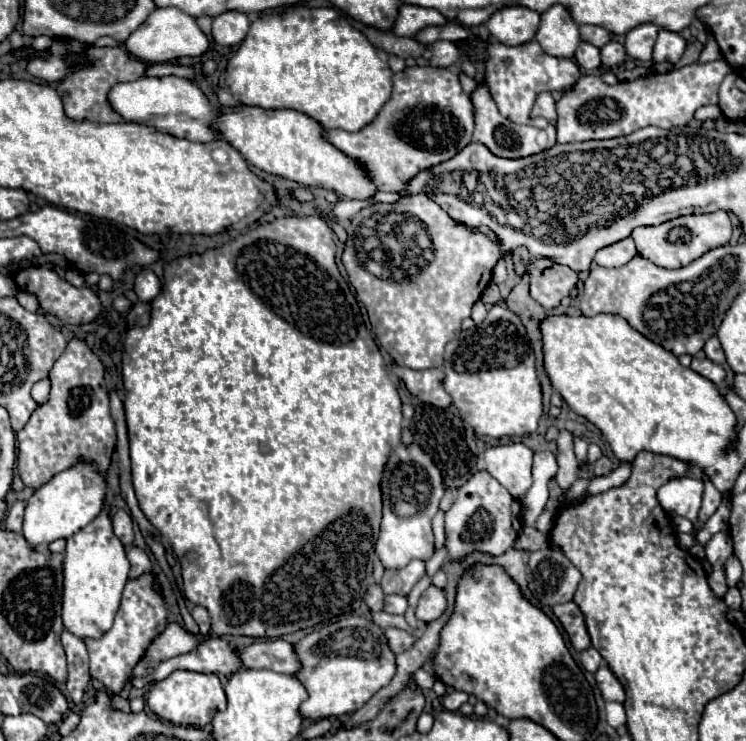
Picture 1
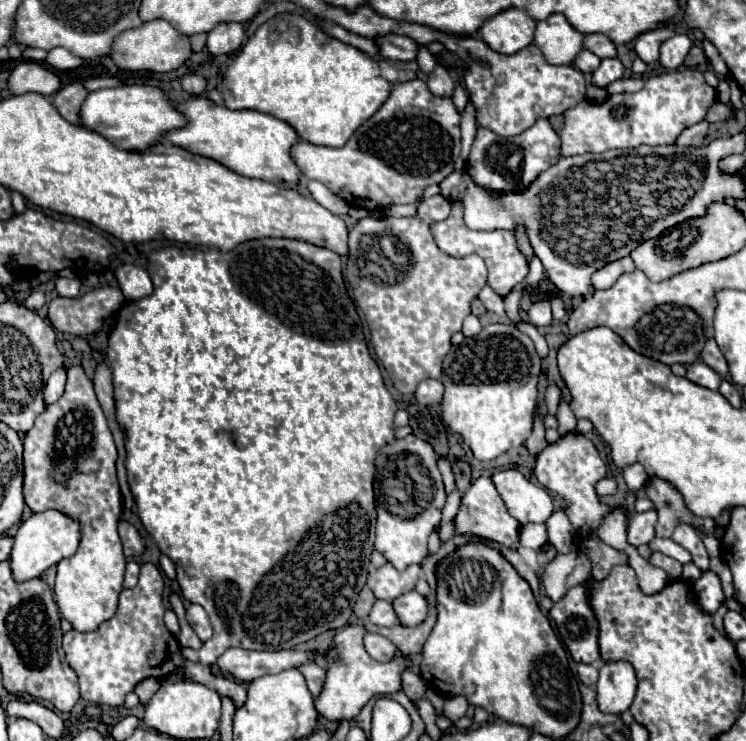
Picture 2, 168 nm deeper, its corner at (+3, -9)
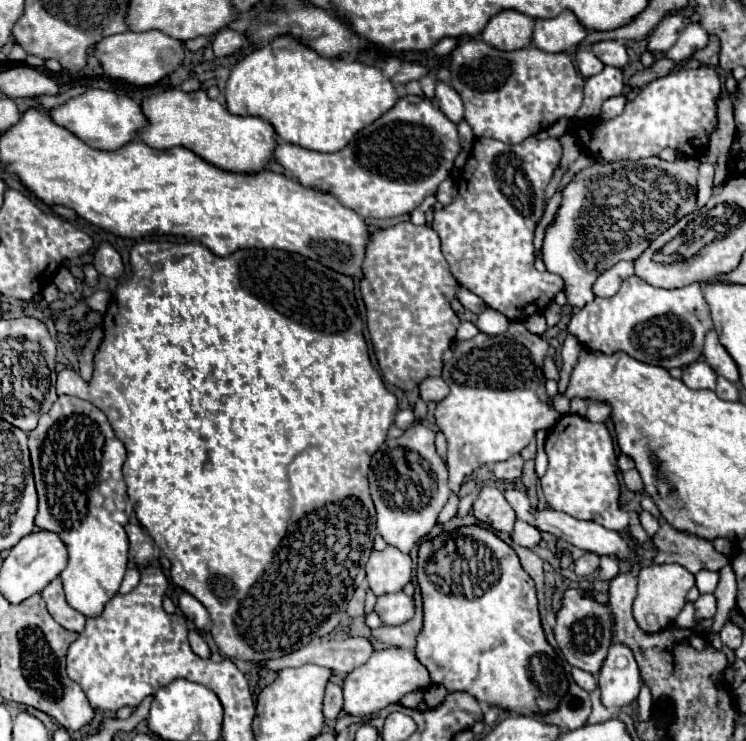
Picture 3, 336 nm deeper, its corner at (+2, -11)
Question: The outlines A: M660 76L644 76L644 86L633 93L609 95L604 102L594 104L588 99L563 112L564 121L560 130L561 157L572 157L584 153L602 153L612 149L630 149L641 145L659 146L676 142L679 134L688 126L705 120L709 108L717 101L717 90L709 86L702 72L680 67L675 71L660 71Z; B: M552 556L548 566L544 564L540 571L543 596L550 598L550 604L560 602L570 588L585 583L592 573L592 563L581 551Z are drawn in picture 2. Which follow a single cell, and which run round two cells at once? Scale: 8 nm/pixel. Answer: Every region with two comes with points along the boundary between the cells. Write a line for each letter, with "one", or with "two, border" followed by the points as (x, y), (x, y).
A: one
B: one

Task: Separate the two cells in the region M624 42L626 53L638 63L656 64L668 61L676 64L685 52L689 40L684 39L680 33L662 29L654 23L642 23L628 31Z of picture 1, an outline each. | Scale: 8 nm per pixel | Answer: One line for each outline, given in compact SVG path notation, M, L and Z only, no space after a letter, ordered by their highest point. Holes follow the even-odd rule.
M642 23L626 34L625 51L638 63L652 63L653 49L661 27L654 23Z
M661 28L658 37L656 37L652 62L656 64L668 61L671 64L676 64L685 52L688 42L689 40L684 39L680 33Z

